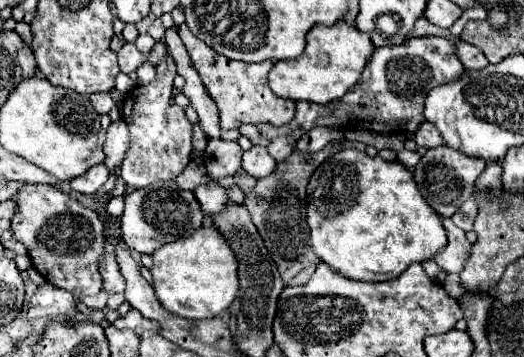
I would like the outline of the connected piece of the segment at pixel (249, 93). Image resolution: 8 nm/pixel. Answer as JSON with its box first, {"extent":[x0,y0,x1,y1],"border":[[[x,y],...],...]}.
{"extent":[179,23,295,129],"border":[[[185,23],[179,25],[179,35],[189,51],[191,63],[199,73],[207,93],[217,103],[221,129],[239,129],[245,123],[251,123],[251,125],[271,123],[275,127],[281,127],[295,117],[295,103],[273,95],[269,89],[267,73],[273,67],[271,61],[243,63],[243,61],[231,61],[227,57],[221,57],[219,53],[213,53],[213,49],[209,49],[209,45],[205,45],[201,39],[193,37],[193,33],[189,33],[189,27]]]}

